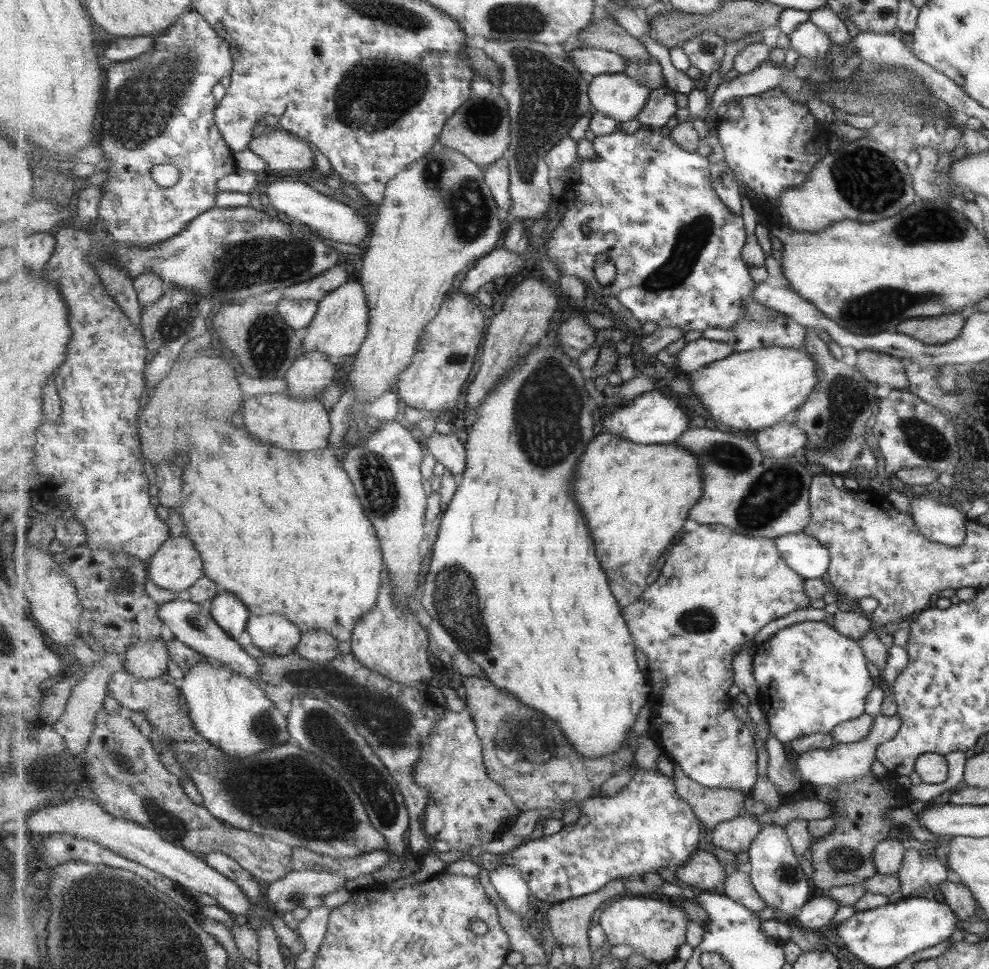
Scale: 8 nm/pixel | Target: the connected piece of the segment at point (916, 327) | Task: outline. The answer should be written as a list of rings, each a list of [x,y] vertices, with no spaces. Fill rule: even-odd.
[[[959,313],[917,317],[896,324],[895,332],[918,340],[921,344],[945,344],[953,340],[965,324]]]

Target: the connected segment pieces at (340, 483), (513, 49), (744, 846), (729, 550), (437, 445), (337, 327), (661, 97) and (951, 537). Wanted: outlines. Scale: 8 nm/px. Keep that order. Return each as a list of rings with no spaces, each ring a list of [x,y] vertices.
[[[195,418],[191,421],[190,436],[193,440],[191,448],[191,464],[185,470],[185,486],[183,486],[184,507],[181,512],[182,521],[191,539],[202,554],[205,576],[216,582],[222,591],[230,591],[241,602],[245,602],[251,615],[265,616],[267,614],[282,614],[294,622],[303,633],[323,629],[335,635],[339,642],[352,642],[356,624],[378,605],[380,590],[382,589],[382,574],[386,568],[382,543],[379,542],[378,532],[371,523],[362,507],[361,499],[351,480],[350,474],[345,472],[344,465],[335,458],[329,448],[313,450],[309,453],[297,453],[271,447],[271,444],[261,442],[258,438],[249,438],[245,428],[235,430],[233,426],[223,426],[225,422],[219,420]]]
[[[491,39],[487,41],[486,45],[482,49],[487,55],[490,56],[497,64],[498,68],[502,70],[504,77],[502,78],[502,83],[500,84],[501,94],[506,101],[510,103],[510,117],[511,117],[511,140],[510,148],[506,150],[505,155],[509,161],[510,168],[510,181],[511,188],[509,188],[509,193],[511,193],[512,207],[506,212],[506,224],[511,224],[517,219],[525,218],[541,218],[542,214],[545,214],[549,210],[549,204],[553,200],[553,194],[551,194],[551,186],[549,186],[549,178],[552,177],[550,166],[547,164],[546,158],[551,149],[554,149],[564,138],[571,137],[573,140],[581,140],[585,138],[587,131],[590,129],[590,124],[592,121],[593,113],[596,109],[592,106],[590,99],[590,82],[594,79],[591,74],[582,73],[572,61],[568,61],[567,58],[561,58],[561,56],[556,56],[547,48],[547,45],[531,41],[531,40],[497,40]]]
[[[746,812],[743,816],[729,822],[722,822],[710,832],[710,840],[715,846],[729,850],[733,854],[747,851],[763,827],[758,818],[759,815]]]
[[[701,525],[694,532],[686,533],[680,538],[679,543],[671,547],[671,552],[667,554],[667,564],[664,563],[661,573],[652,585],[646,588],[646,592],[642,597],[629,606],[624,606],[623,616],[627,618],[631,634],[634,637],[634,645],[638,650],[642,651],[649,661],[649,679],[651,680],[653,700],[659,704],[657,714],[650,725],[650,734],[659,741],[662,750],[665,751],[676,764],[679,764],[690,775],[695,782],[703,786],[715,789],[735,789],[741,792],[751,792],[757,782],[757,746],[755,746],[755,738],[753,732],[747,728],[747,724],[743,724],[737,714],[733,712],[731,703],[733,697],[729,696],[731,686],[735,682],[734,670],[734,654],[735,650],[741,644],[747,644],[752,641],[769,622],[787,616],[789,612],[795,612],[800,608],[809,606],[811,600],[810,595],[806,593],[806,579],[803,575],[796,573],[783,560],[782,554],[776,545],[776,539],[772,538],[755,538],[747,535],[738,534],[731,530],[730,527],[724,525]]]
[[[435,431],[425,439],[424,447],[437,463],[457,479],[467,468],[467,448],[455,435],[438,434]]]
[[[349,281],[330,292],[320,303],[314,321],[307,329],[302,351],[318,350],[334,364],[343,364],[349,356],[356,355],[370,332],[370,305],[361,282]]]
[[[665,86],[649,93],[647,102],[643,110],[638,112],[636,120],[665,131],[665,124],[669,122],[669,118],[675,116],[675,112],[677,112],[675,92]]]
[[[923,496],[909,499],[907,512],[927,539],[942,545],[957,546],[965,539],[965,514],[953,506]]]

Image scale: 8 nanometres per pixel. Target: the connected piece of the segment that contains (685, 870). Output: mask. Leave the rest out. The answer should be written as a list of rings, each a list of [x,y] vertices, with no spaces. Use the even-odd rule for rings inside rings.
[[[705,847],[698,850],[691,862],[677,869],[676,877],[681,885],[690,885],[693,889],[713,892],[719,884],[724,885],[730,875],[727,868]]]

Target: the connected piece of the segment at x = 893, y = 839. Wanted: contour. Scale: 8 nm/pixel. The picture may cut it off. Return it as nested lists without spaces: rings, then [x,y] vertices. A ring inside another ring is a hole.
[[[893,832],[888,838],[879,841],[873,850],[874,866],[878,874],[893,875],[901,867],[904,848],[901,845],[901,832]]]

